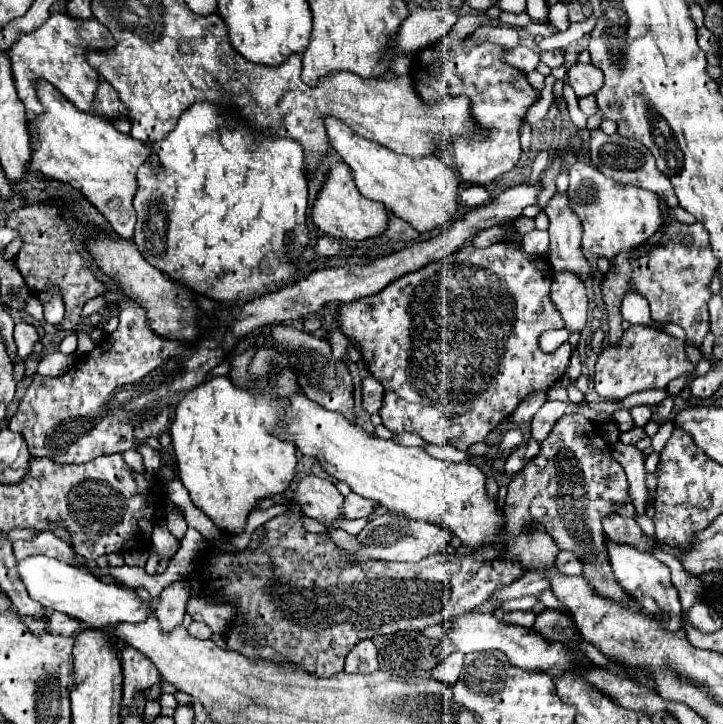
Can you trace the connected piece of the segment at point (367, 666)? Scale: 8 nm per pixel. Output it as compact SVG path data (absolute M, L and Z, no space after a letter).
M362 640L360 644L356 644L352 648L352 652L346 658L346 668L348 674L370 674L374 670L378 670L378 652L376 646L372 644L372 640Z

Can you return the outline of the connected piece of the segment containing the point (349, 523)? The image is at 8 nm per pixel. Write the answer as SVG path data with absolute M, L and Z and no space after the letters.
M340 520L340 522L336 522L334 526L338 526L338 528L344 528L344 530L348 530L350 534L358 534L358 530L362 530L362 526L366 526L366 522L368 520Z

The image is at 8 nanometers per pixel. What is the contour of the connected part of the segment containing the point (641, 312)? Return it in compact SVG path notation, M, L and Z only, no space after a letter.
M630 290L622 298L622 308L620 310L622 310L622 318L628 320L630 324L652 324L646 298L642 298L642 294L636 294L634 290Z

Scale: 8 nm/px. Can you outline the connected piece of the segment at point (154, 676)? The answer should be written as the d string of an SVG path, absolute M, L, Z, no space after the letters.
M128 644L122 650L122 672L124 672L122 704L125 706L130 705L136 692L146 690L160 680L160 675L150 662L150 658L146 658L142 652Z

